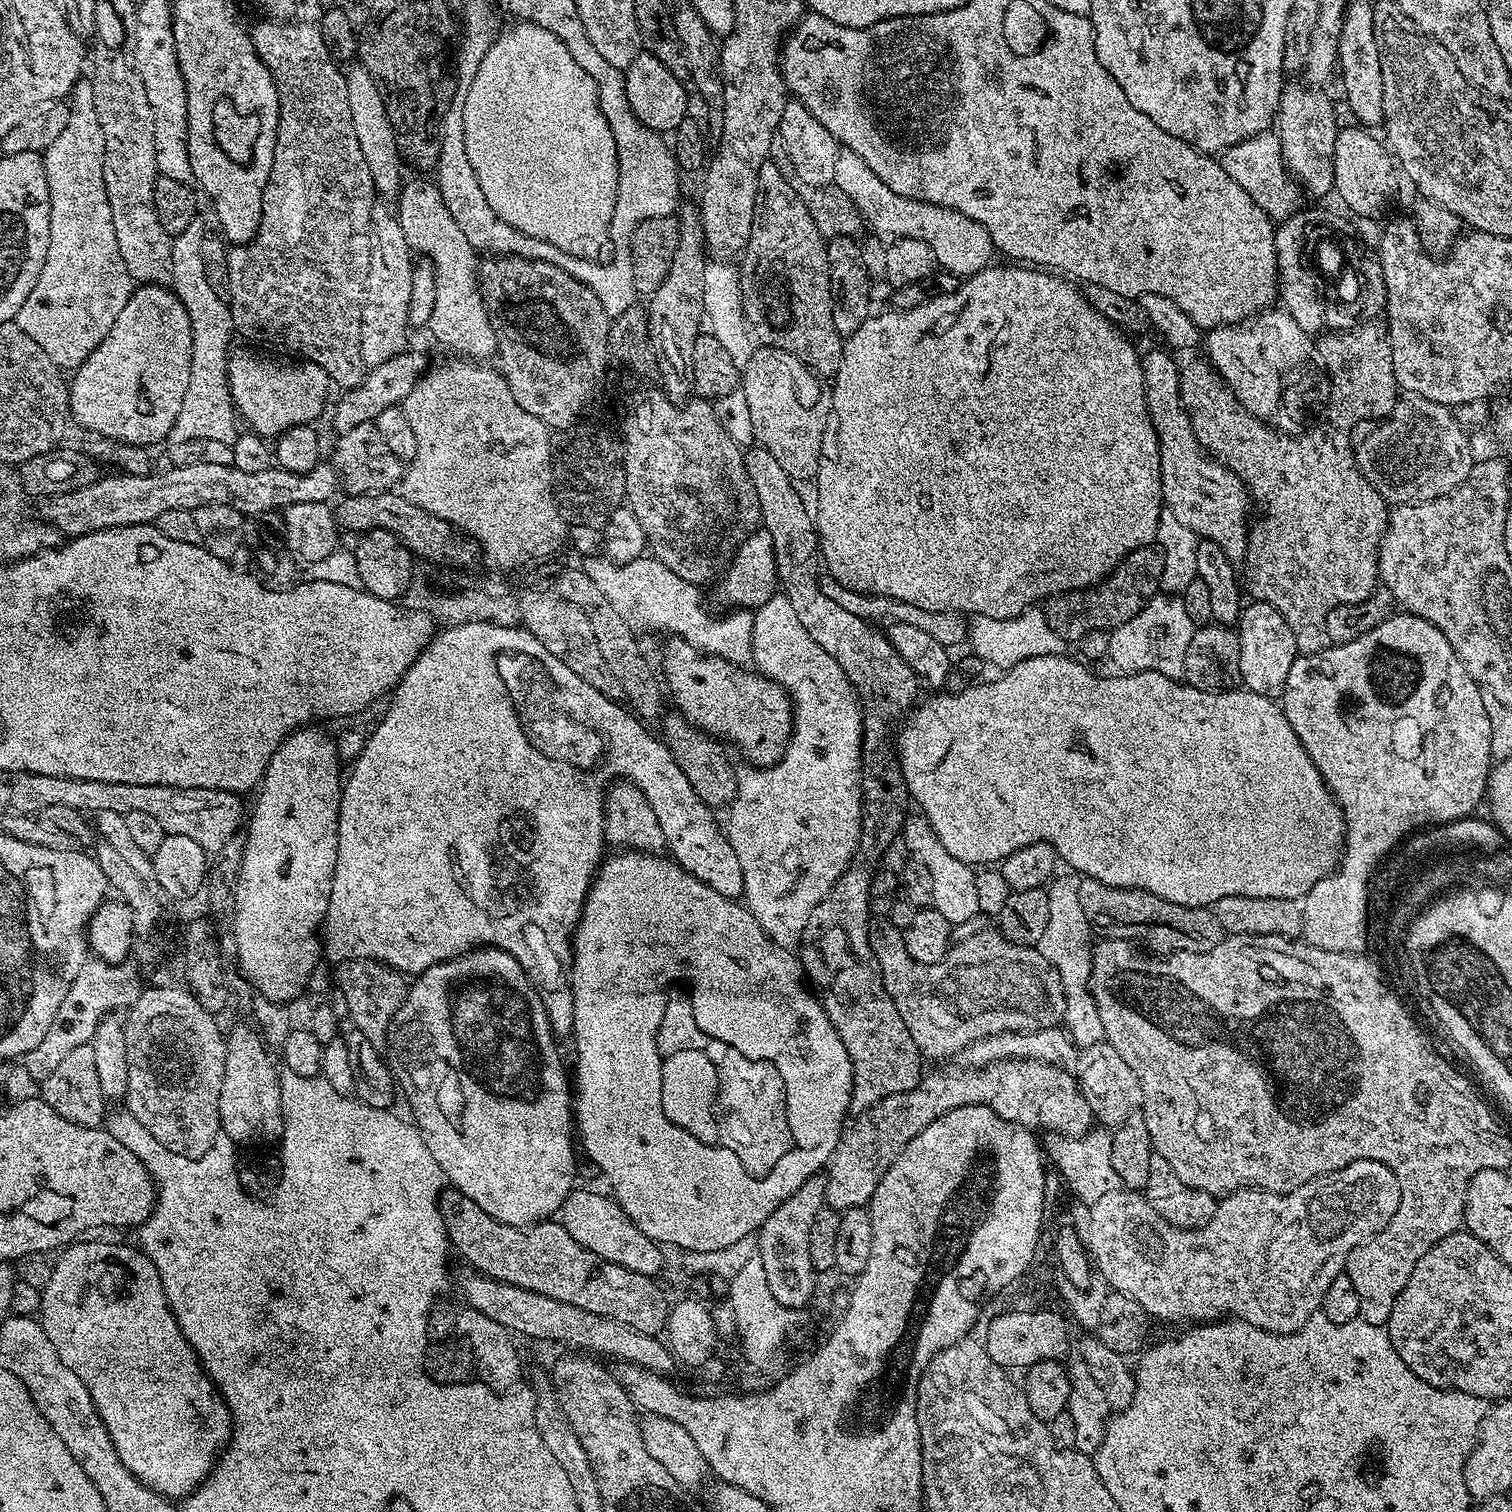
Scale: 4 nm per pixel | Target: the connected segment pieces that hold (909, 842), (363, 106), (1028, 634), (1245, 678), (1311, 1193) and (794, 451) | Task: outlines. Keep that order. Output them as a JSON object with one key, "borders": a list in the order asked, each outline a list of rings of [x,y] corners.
{"borders":[[[[912,814],[905,819],[902,829],[902,844],[903,840],[905,846],[912,851],[911,855],[930,870],[930,876],[934,878],[933,907],[937,908],[940,913],[945,915],[946,920],[955,926],[955,935],[963,938],[985,931],[985,917],[979,914],[975,869],[969,864],[959,862],[958,858],[947,853],[942,842],[938,842],[930,822],[922,814]]],[[[359,66],[351,67],[345,75],[345,80],[354,134],[362,146],[362,155],[366,157],[366,166],[370,166],[370,174],[374,178],[376,191],[384,198],[399,197],[400,189],[406,180],[406,175],[404,176],[403,172],[405,169],[402,167],[402,157],[396,145],[394,126],[390,126],[389,115],[386,114],[385,100],[382,98],[381,91],[378,90],[377,83],[370,77],[369,72]]],[[[1033,606],[1010,618],[990,618],[974,616],[967,621],[966,644],[970,652],[984,660],[985,665],[992,664],[996,670],[1013,668],[1018,662],[1026,662],[1026,658],[1038,658],[1046,654],[1061,655],[1065,651],[1066,641],[1054,630],[1050,630],[1050,622],[1046,622],[1043,607]]],[[[1252,600],[1241,611],[1238,621],[1240,634],[1240,684],[1254,694],[1279,697],[1286,686],[1286,674],[1290,674],[1290,666],[1294,666],[1297,658],[1294,633],[1286,626],[1286,618],[1274,610],[1264,600]]],[[[1359,1160],[1348,1164],[1336,1172],[1329,1172],[1314,1178],[1302,1187],[1294,1188],[1283,1194],[1261,1192],[1258,1188],[1241,1188],[1239,1192],[1230,1192],[1217,1203],[1214,1218],[1210,1218],[1210,1222],[1203,1224],[1201,1228],[1179,1228],[1168,1224],[1166,1218],[1162,1218],[1158,1214],[1158,1210],[1154,1210],[1154,1206],[1148,1201],[1147,1196],[1136,1190],[1125,1190],[1123,1187],[1119,1187],[1090,1205],[1090,1224],[1086,1233],[1086,1242],[1091,1257],[1094,1259],[1095,1267],[1097,1269],[1100,1267],[1105,1282],[1109,1284],[1107,1287],[1111,1291],[1121,1292],[1134,1298],[1134,1302],[1138,1302],[1138,1306],[1142,1306],[1142,1310],[1146,1310],[1149,1317],[1156,1319],[1157,1316],[1160,1320],[1192,1320],[1188,1322],[1216,1322],[1221,1318],[1235,1318],[1250,1322],[1256,1328],[1267,1332],[1276,1332],[1279,1336],[1285,1336],[1298,1331],[1311,1316],[1321,1311],[1322,1298],[1326,1294],[1326,1290],[1330,1290],[1330,1282],[1334,1282],[1334,1278],[1338,1278],[1345,1271],[1350,1253],[1358,1245],[1365,1243],[1371,1236],[1385,1228],[1390,1222],[1390,1218],[1394,1218],[1399,1201],[1398,1178],[1394,1178],[1394,1174],[1385,1164],[1373,1160]]],[[[760,346],[742,370],[742,390],[750,406],[750,422],[754,422],[755,439],[778,458],[782,470],[793,481],[811,481],[818,470],[824,427],[832,414],[832,393],[816,385],[811,368],[790,353]]]]}

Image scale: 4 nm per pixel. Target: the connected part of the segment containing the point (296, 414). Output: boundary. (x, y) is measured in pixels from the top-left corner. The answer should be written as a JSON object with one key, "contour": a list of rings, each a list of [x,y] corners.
{"contour":[[[233,351],[228,358],[228,385],[233,405],[249,429],[256,435],[275,438],[295,424],[307,424],[315,421],[315,416],[324,408],[324,399],[328,396],[330,381],[322,366],[311,362],[287,364],[284,360],[275,360],[272,356],[259,356],[256,352]]]}

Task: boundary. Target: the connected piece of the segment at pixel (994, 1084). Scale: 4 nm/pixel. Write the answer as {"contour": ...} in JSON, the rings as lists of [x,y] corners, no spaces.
{"contour":[[[1013,1058],[1011,1060],[995,1060],[989,1064],[981,1064],[979,1066],[959,1066],[960,1068],[948,1068],[945,1072],[932,1072],[929,1076],[924,1076],[920,1081],[917,1079],[911,1086],[905,1087],[902,1092],[890,1092],[881,1095],[880,1099],[870,1108],[865,1108],[859,1113],[860,1116],[856,1121],[849,1123],[847,1127],[840,1133],[840,1141],[836,1143],[836,1149],[832,1151],[832,1158],[826,1165],[826,1173],[828,1172],[828,1181],[824,1184],[824,1196],[827,1207],[843,1210],[845,1208],[862,1208],[871,1201],[874,1190],[878,1190],[878,1182],[882,1182],[882,1174],[886,1174],[886,1170],[890,1170],[890,1166],[900,1156],[900,1152],[907,1144],[912,1141],[926,1126],[930,1126],[930,1122],[934,1122],[938,1118],[942,1118],[942,1114],[950,1114],[950,1110],[958,1110],[962,1106],[986,1106],[990,1110],[994,1110],[994,1114],[998,1114],[1002,1118],[1006,1118],[1015,1124],[1021,1124],[1023,1128],[1029,1130],[1037,1130],[1036,1128],[1044,1128],[1045,1133],[1059,1132],[1062,1136],[1083,1136],[1084,1133],[1093,1131],[1094,1113],[1092,1105],[1085,1098],[1084,1093],[1080,1091],[1079,1083],[1071,1071],[1068,1072],[1067,1067],[1060,1064],[1047,1064],[1044,1060],[1022,1060]]]}

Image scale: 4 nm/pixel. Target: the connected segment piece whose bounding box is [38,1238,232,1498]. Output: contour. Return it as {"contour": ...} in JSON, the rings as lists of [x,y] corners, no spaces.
{"contour":[[[84,1238],[79,1242],[67,1245],[55,1257],[55,1259],[57,1258],[56,1265],[53,1266],[48,1281],[42,1284],[38,1319],[46,1330],[46,1338],[50,1338],[50,1342],[54,1342],[54,1350],[58,1350],[58,1358],[62,1358],[62,1362],[66,1366],[70,1366],[70,1370],[74,1370],[74,1374],[78,1374],[78,1378],[82,1378],[82,1386],[86,1386],[96,1407],[96,1413],[102,1418],[102,1422],[114,1442],[114,1450],[118,1450],[118,1458],[122,1458],[126,1470],[130,1470],[130,1474],[134,1474],[137,1480],[142,1481],[147,1488],[157,1492],[159,1496],[183,1498],[208,1477],[208,1473],[216,1465],[220,1453],[227,1448],[228,1441],[232,1439],[232,1415],[224,1404],[224,1399],[216,1391],[216,1385],[204,1371],[196,1352],[188,1345],[187,1338],[182,1334],[172,1309],[168,1306],[168,1300],[164,1297],[162,1278],[158,1278],[158,1270],[154,1266],[154,1262],[150,1262],[148,1255],[141,1252],[139,1247],[132,1245],[131,1248],[128,1244],[107,1244],[104,1240],[88,1239],[92,1238]]]}

